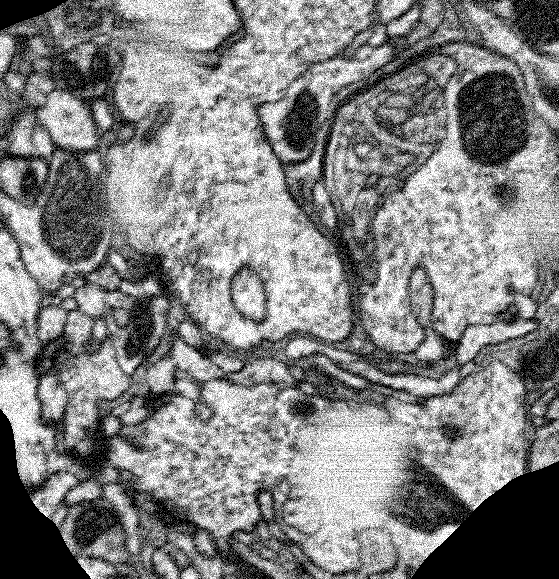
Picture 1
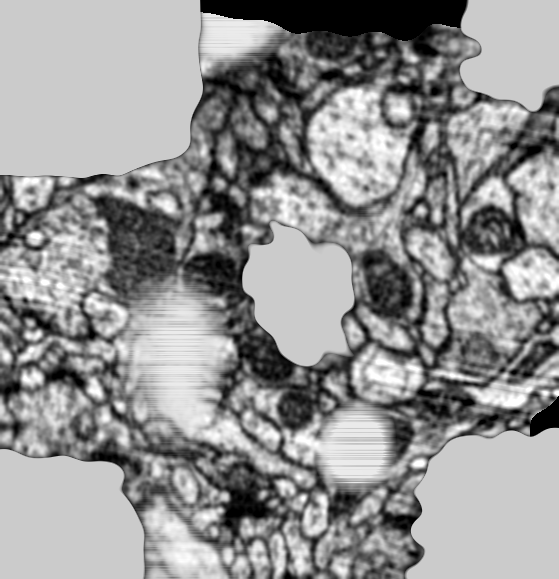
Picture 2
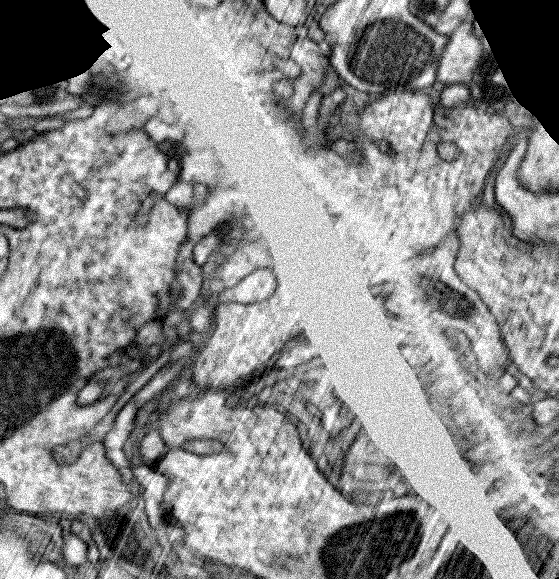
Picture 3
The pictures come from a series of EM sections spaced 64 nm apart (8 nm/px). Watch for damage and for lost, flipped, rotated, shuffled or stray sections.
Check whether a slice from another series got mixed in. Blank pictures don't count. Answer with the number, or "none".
2

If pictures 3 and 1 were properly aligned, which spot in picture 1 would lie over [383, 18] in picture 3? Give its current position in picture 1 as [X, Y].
[43, 230]

